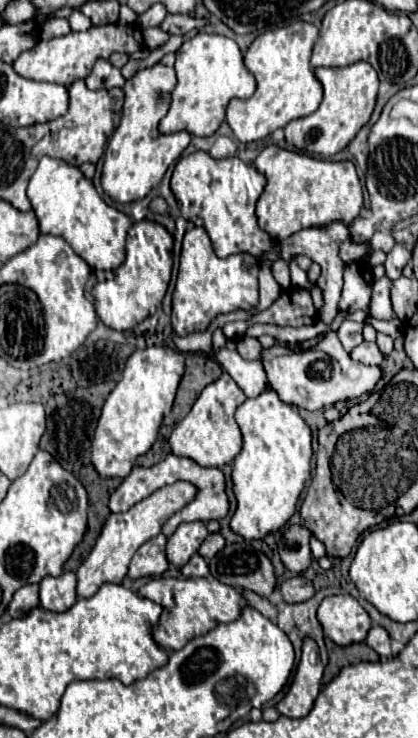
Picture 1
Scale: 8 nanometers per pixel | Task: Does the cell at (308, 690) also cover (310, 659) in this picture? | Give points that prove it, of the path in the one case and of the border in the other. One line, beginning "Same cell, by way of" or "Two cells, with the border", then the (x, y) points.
Same cell, by way of (301, 673)

